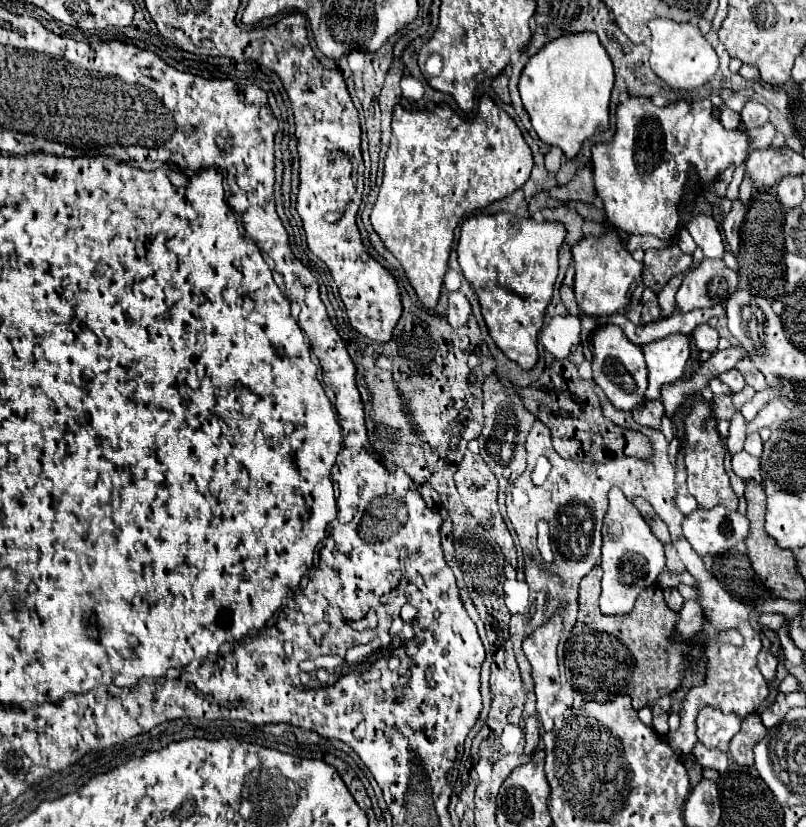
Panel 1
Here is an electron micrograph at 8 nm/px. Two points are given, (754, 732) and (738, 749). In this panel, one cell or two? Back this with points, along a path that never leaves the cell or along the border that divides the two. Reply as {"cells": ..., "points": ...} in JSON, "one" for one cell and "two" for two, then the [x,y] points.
{"cells":"one","points":[[740,737]]}

